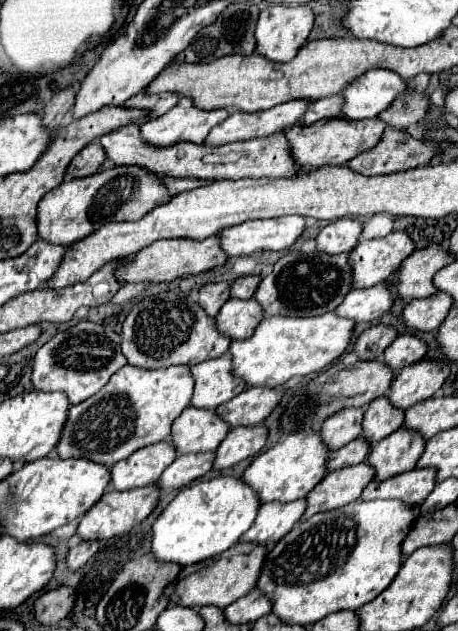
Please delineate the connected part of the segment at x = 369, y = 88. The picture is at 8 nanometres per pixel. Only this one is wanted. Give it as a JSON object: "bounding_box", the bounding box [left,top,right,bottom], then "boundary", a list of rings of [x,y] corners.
{"bounding_box":[342,69,406,121],"boundary":[[[370,69],[342,89],[342,115],[352,121],[376,119],[406,87],[404,79],[394,71]]]}

